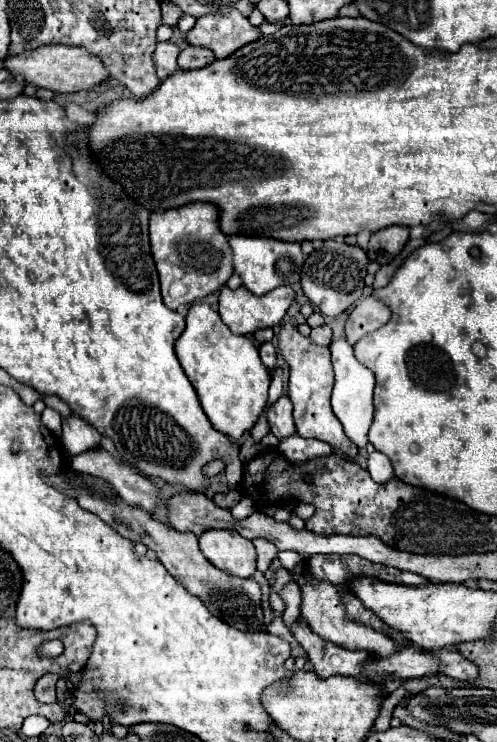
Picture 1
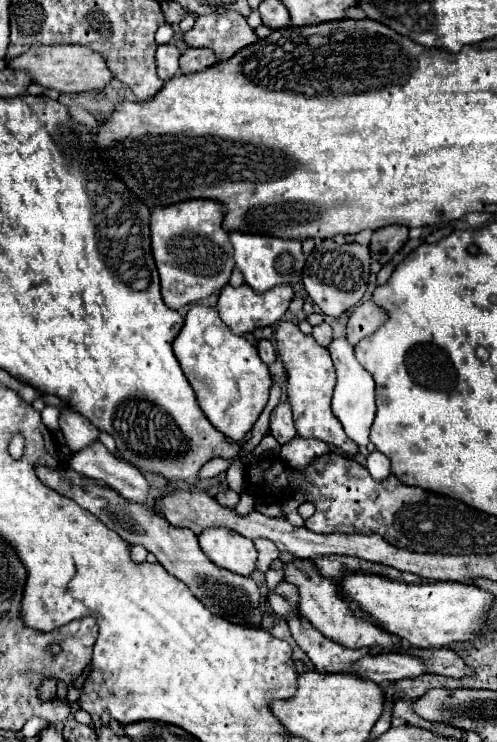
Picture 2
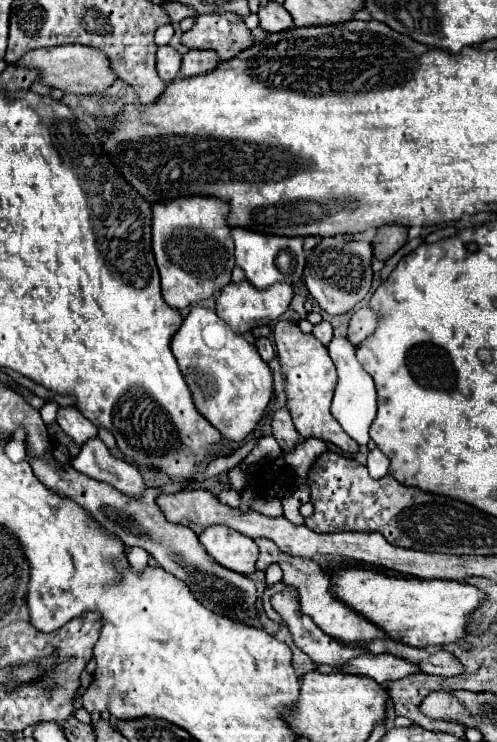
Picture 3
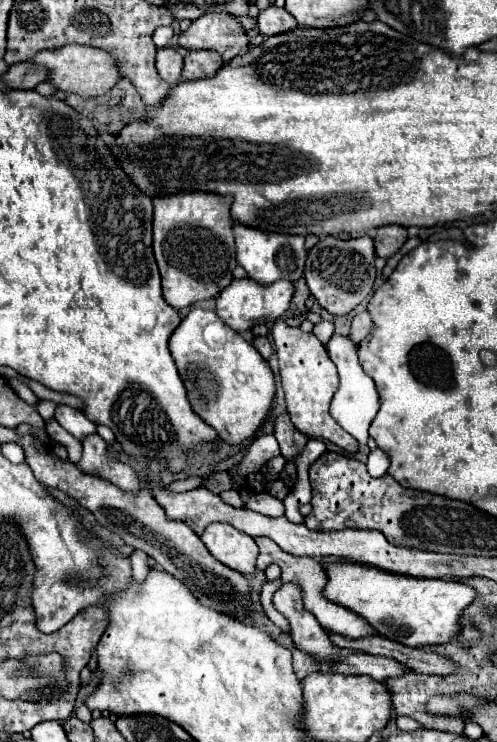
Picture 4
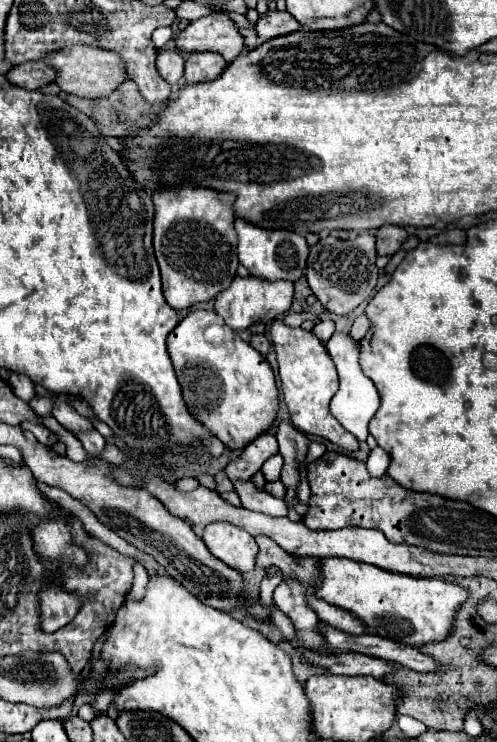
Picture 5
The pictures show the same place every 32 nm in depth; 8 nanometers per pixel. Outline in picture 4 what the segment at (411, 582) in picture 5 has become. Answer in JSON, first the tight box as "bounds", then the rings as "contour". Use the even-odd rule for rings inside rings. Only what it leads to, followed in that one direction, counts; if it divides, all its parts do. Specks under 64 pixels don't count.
{"bounds":[324,560,474,646],"contour":[[[352,560],[326,562],[324,572],[328,576],[324,586],[324,596],[328,600],[362,616],[376,634],[406,646],[444,644],[452,640],[452,636],[458,634],[458,620],[462,610],[474,598],[472,588],[454,580],[408,578]]]}

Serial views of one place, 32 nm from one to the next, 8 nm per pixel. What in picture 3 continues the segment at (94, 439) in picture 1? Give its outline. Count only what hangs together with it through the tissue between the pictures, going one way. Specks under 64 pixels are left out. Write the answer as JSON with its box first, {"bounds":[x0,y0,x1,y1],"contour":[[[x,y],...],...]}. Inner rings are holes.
{"bounds":[56,408,98,446],"contour":[[[58,408],[58,416],[56,416],[56,422],[60,424],[60,428],[78,444],[82,446],[86,440],[98,436],[98,428],[86,420],[82,416],[80,410],[76,408]]]}

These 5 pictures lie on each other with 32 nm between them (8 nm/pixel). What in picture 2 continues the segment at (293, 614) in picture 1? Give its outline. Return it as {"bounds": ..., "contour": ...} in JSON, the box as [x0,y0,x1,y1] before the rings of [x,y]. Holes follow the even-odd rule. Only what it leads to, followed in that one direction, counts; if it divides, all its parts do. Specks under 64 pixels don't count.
{"bounds":[274,581,298,606],"contour":[[[283,581],[277,585],[274,591],[276,594],[280,594],[280,596],[286,596],[286,598],[292,602],[292,606],[298,606],[298,592],[296,592],[296,588],[294,588],[292,584]]]}

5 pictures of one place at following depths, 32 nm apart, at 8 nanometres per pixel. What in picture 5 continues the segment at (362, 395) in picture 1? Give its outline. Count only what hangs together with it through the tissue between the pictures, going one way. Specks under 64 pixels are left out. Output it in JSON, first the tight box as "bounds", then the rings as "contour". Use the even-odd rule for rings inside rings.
{"bounds":[326,332,380,442],"contour":[[[334,332],[332,338],[326,342],[326,350],[330,354],[330,358],[334,360],[336,364],[336,370],[338,370],[338,378],[340,378],[340,388],[338,392],[334,394],[332,402],[330,402],[330,412],[332,416],[348,430],[352,432],[360,442],[366,440],[368,436],[368,422],[370,418],[374,416],[374,412],[378,410],[378,404],[380,404],[380,398],[378,398],[378,392],[376,392],[376,386],[372,384],[372,380],[368,380],[358,364],[358,354],[360,354],[360,346],[358,342],[354,342],[348,334],[342,334],[342,332]]]}

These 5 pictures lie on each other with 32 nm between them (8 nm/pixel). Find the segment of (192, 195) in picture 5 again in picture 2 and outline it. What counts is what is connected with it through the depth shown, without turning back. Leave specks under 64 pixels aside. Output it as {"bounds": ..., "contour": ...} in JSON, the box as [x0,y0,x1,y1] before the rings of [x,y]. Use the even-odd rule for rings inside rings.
{"bounds":[152,200,234,310],"contour":[[[184,200],[152,212],[152,254],[162,280],[164,304],[180,310],[222,290],[234,268],[234,248],[222,228],[226,206],[216,200]]]}

